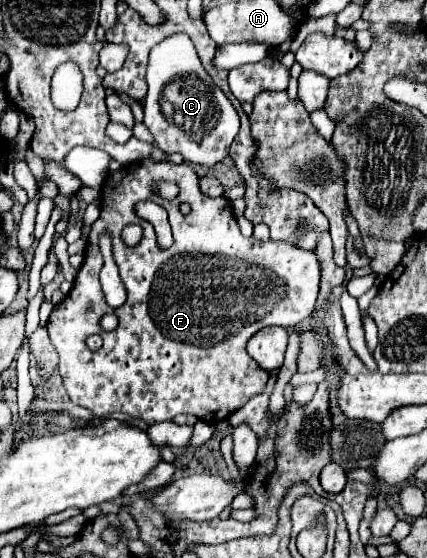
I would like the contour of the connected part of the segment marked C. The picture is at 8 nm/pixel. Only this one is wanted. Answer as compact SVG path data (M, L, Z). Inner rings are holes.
M171 34L151 50L147 84L149 94L143 100L143 122L163 152L179 152L187 162L205 166L213 166L227 156L239 130L239 116L201 66L187 34Z

